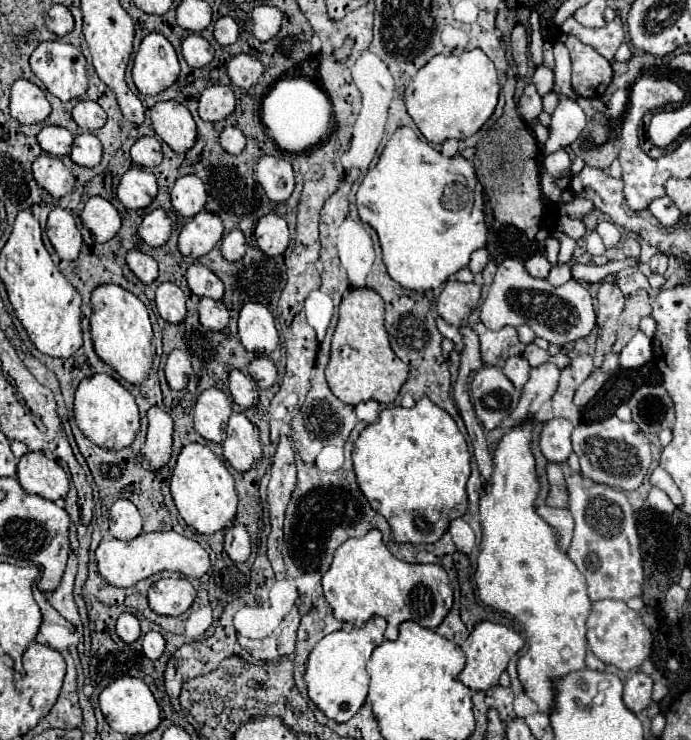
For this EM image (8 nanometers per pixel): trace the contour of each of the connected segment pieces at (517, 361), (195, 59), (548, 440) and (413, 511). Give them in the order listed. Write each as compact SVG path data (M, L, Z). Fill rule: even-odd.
M512 356L506 360L502 372L506 374L506 378L518 388L522 390L522 386L526 384L528 380L528 374L530 374L530 364L522 358L522 356Z
M192 34L182 42L182 56L192 68L202 68L214 58L214 48L200 34Z
M552 418L550 422L546 422L544 432L540 436L540 448L542 454L556 464L562 464L568 460L568 466L576 472L580 472L580 464L578 464L578 456L572 454L572 444L570 444L570 434L572 434L572 424L564 418Z
M426 396L408 410L402 406L384 408L378 416L378 422L368 424L360 432L358 440L354 442L352 460L362 494L370 506L388 520L398 542L432 544L448 530L452 520L464 516L466 512L466 482L470 476L470 452L466 438L458 430L452 416Z

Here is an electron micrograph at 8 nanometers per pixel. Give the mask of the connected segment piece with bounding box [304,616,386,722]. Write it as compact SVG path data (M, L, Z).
M382 616L370 618L362 628L350 632L338 630L324 636L314 650L310 652L304 680L308 684L310 700L332 720L346 722L350 720L366 700L368 694L368 674L364 670L372 650L384 640L386 620Z

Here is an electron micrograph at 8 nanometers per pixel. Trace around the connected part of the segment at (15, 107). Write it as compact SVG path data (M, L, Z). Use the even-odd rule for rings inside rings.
M16 80L10 92L10 116L20 124L44 122L50 116L50 102L40 86L28 80Z

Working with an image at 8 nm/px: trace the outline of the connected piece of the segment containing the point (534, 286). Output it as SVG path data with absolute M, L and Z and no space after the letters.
M505 258L498 266L494 282L490 284L488 296L480 308L480 318L486 328L500 330L502 326L528 324L538 338L550 344L564 344L570 340L580 340L590 334L596 324L596 314L592 308L590 292L576 280L554 288L544 278L532 278L524 263L516 258Z

